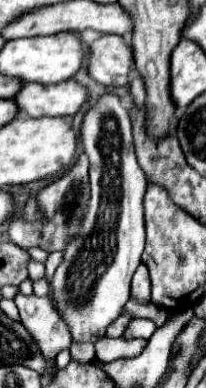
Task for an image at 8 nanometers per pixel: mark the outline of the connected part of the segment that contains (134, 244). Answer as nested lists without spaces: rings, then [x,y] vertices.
[[[105,92],[81,122],[79,144],[89,156],[91,198],[79,234],[67,242],[63,260],[51,278],[51,300],[71,330],[73,342],[97,342],[105,336],[129,300],[133,272],[141,264],[145,246],[143,196],[147,176],[137,164],[127,108],[117,94]]]

